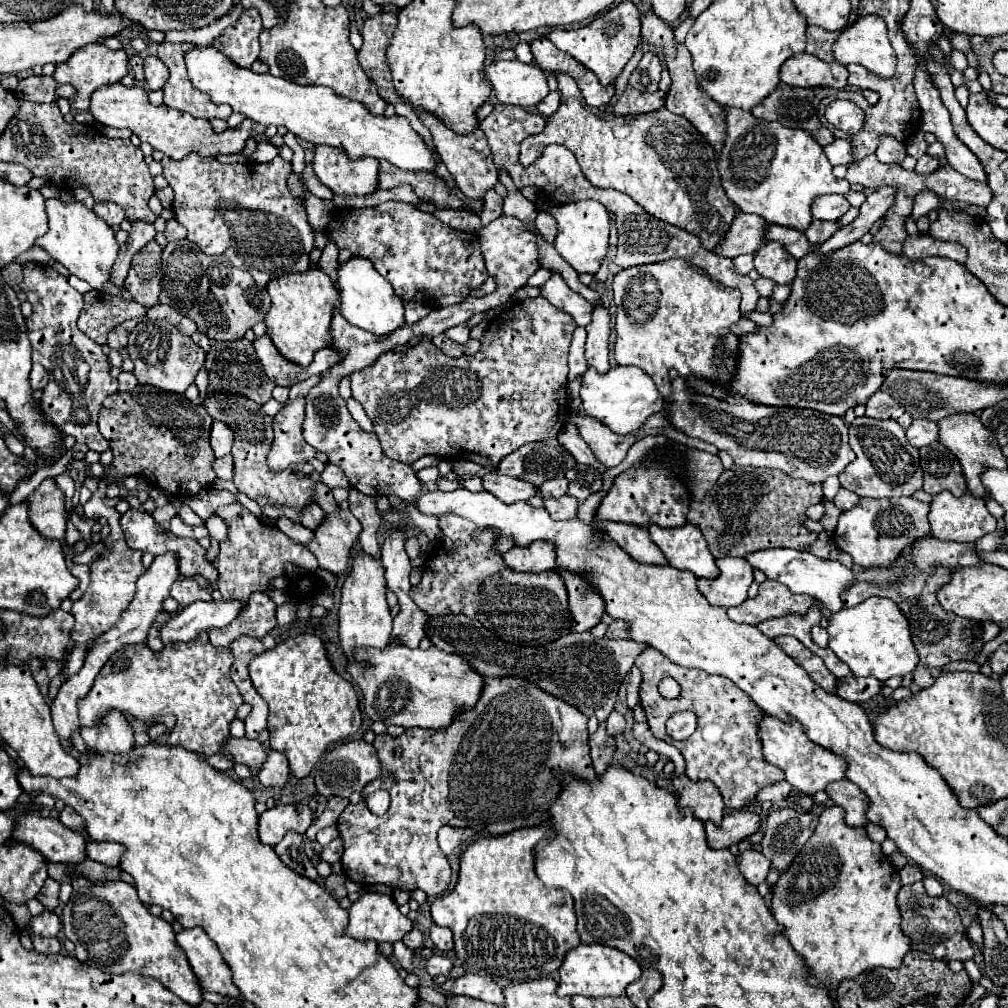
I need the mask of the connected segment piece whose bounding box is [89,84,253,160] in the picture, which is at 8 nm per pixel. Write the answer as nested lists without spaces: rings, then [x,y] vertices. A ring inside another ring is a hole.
[[[107,84],[107,86],[101,86],[99,90],[95,90],[89,112],[103,126],[129,128],[129,130],[137,132],[141,142],[149,142],[155,150],[163,152],[165,156],[169,156],[173,160],[183,160],[191,152],[197,152],[199,156],[213,156],[213,158],[221,156],[221,154],[239,154],[245,148],[245,142],[251,138],[251,128],[253,128],[253,124],[249,120],[245,120],[241,126],[237,126],[233,130],[227,128],[225,132],[215,134],[209,120],[193,118],[193,116],[173,110],[165,104],[153,106],[147,98],[145,88],[141,88],[141,86],[127,88],[123,84]]]

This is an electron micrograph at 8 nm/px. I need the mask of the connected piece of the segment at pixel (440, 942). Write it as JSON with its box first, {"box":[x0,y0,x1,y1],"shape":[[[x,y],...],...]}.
{"box":[429,926,453,954],"shape":[[[433,926],[429,938],[433,940],[435,948],[441,950],[443,954],[453,950],[453,938],[451,938],[451,930],[449,928],[441,928],[441,926]]]}

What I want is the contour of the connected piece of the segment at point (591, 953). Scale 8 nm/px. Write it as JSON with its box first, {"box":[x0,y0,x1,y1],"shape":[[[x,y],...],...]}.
{"box":[557,944,641,998],"shape":[[[581,944],[581,946],[575,946],[575,950],[569,950],[569,954],[565,954],[565,960],[559,968],[559,976],[561,976],[559,988],[557,988],[559,996],[583,994],[591,998],[599,998],[599,996],[603,998],[603,996],[625,994],[627,984],[631,984],[641,976],[641,968],[629,954],[617,948],[609,948],[601,944]]]}

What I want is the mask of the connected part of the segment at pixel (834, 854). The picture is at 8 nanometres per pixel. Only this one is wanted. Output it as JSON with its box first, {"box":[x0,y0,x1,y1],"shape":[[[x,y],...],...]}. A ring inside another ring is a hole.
{"box":[769,806,909,990],"shape":[[[831,806],[831,808],[823,810],[823,814],[819,816],[819,824],[817,824],[815,832],[811,834],[811,838],[805,842],[805,846],[801,846],[801,850],[799,850],[799,854],[793,858],[791,866],[789,866],[789,868],[779,876],[779,880],[773,884],[773,888],[771,888],[773,898],[771,898],[771,908],[769,908],[769,910],[771,910],[773,918],[775,918],[781,926],[785,926],[785,936],[789,938],[793,950],[803,958],[805,968],[807,968],[807,972],[809,972],[809,984],[831,990],[831,988],[837,988],[839,982],[843,982],[843,980],[847,980],[847,978],[853,978],[853,976],[861,974],[861,972],[867,970],[867,968],[875,968],[875,966],[883,966],[883,968],[901,966],[903,956],[909,952],[909,940],[901,934],[901,914],[897,914],[897,902],[895,902],[895,898],[897,898],[897,890],[899,890],[899,888],[901,888],[899,874],[897,874],[897,870],[891,866],[889,858],[881,852],[881,846],[879,846],[877,842],[873,842],[873,840],[867,838],[867,832],[865,832],[863,826],[859,826],[859,828],[847,826],[845,820],[843,820],[843,810],[841,810],[839,806]]]}

